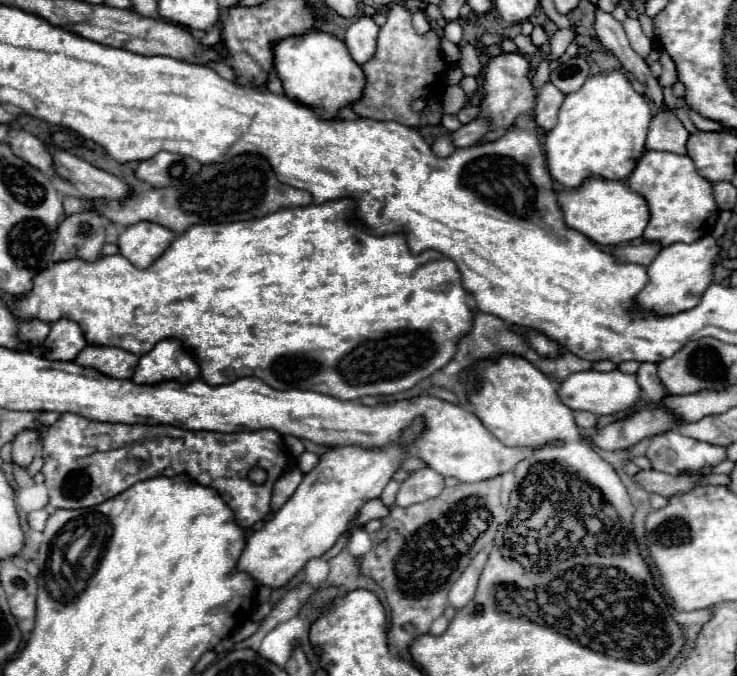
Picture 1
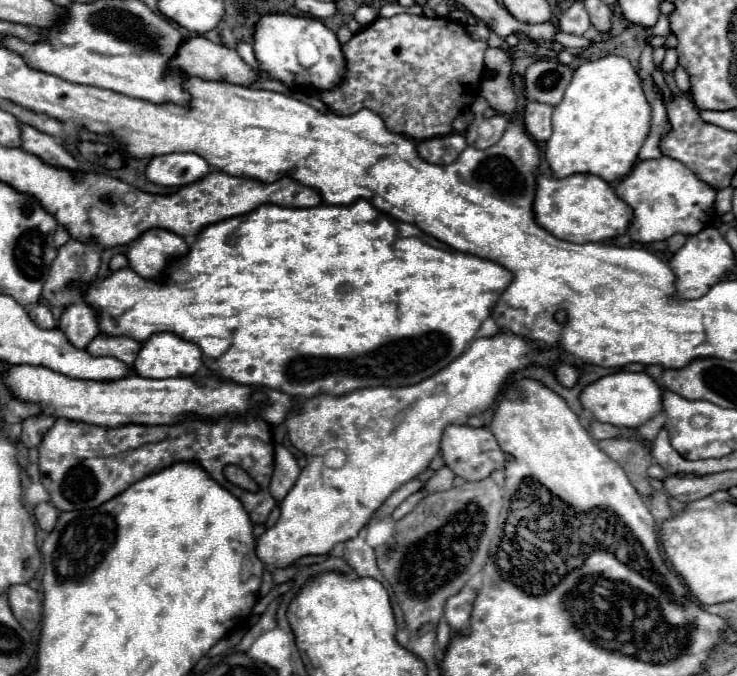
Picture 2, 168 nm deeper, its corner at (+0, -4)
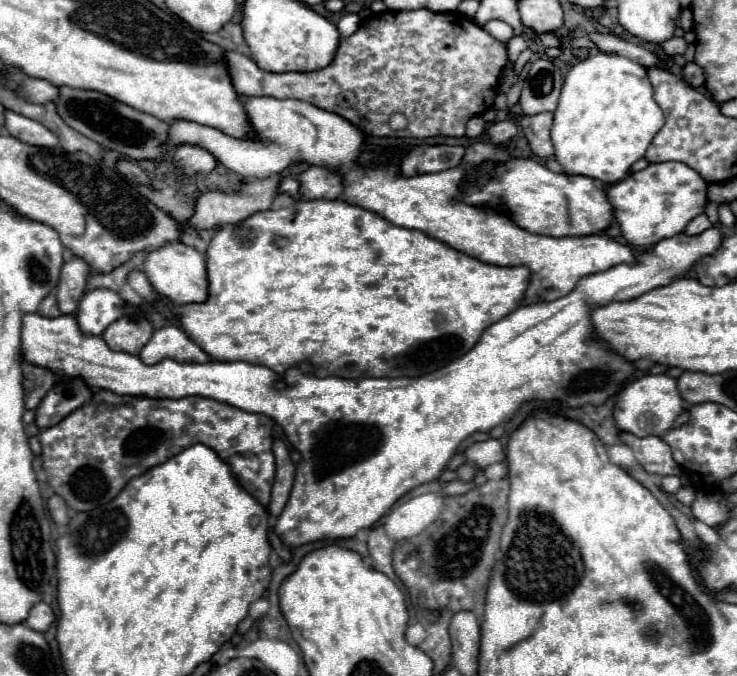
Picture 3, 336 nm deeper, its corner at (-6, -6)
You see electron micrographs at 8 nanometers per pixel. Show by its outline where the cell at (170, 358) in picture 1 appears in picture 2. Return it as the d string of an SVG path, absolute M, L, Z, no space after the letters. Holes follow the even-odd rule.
M155 333L143 343L133 365L141 377L191 377L203 367L203 355L195 343L175 333Z

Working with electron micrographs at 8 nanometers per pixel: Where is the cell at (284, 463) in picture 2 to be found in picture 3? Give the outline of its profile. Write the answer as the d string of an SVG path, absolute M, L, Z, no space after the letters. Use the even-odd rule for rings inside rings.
M275 439L273 443L273 453L275 453L275 463L277 463L277 473L275 473L275 483L273 483L273 493L271 493L271 503L269 503L269 513L273 517L277 517L289 495L291 495L291 487L293 487L293 479L295 479L295 465L289 457L289 449L285 445L285 441Z

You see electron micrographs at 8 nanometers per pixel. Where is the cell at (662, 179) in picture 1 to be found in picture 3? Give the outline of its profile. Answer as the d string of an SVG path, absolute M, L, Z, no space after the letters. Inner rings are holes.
M651 163L639 173L631 173L615 183L607 197L615 209L615 219L621 225L623 237L635 247L651 247L661 239L669 239L685 231L687 223L705 213L707 181L685 163Z

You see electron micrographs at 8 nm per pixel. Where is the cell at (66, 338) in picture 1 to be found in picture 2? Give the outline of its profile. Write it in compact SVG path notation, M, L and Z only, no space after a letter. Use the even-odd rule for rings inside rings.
M87 301L69 305L59 319L59 329L63 329L67 337L71 337L73 345L79 345L79 349L85 349L91 343L91 339L101 333L99 309L89 305Z

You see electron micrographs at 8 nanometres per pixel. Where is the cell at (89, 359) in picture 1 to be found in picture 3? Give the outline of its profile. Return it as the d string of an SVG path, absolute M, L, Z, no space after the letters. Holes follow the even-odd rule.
M121 317L115 323L111 323L103 331L101 337L105 339L105 343L109 343L109 349L113 351L125 351L131 355L139 355L141 347L145 347L151 335L153 335L153 327L147 319L133 323L131 319Z

